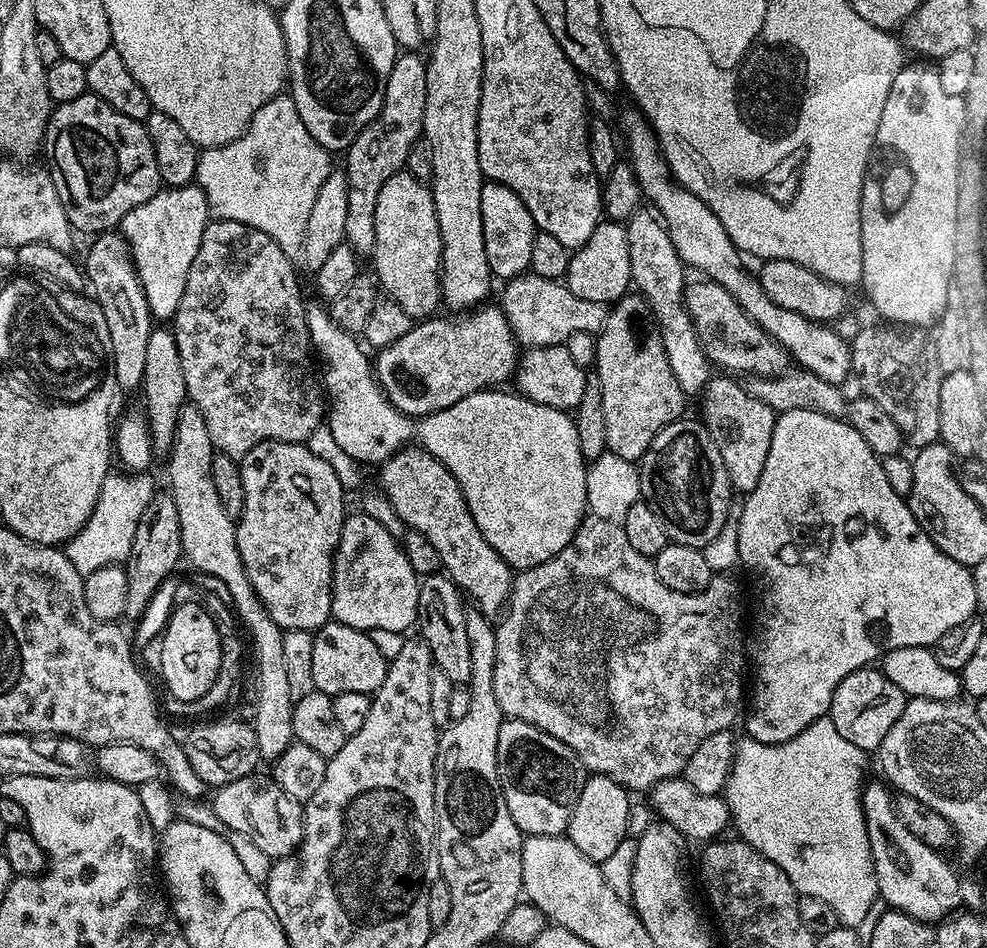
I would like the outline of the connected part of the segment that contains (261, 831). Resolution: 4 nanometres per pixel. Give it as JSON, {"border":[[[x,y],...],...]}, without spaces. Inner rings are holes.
{"border":[[[260,775],[243,776],[229,784],[219,785],[213,791],[216,793],[210,799],[210,806],[225,828],[246,834],[262,854],[270,858],[287,858],[304,841],[304,804],[290,798],[290,794],[286,794],[271,775]]]}

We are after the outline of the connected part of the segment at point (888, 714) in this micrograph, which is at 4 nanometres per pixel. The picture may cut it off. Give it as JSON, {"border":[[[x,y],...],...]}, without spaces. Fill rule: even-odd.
{"border":[[[869,666],[846,674],[846,678],[838,682],[828,716],[846,742],[854,742],[854,746],[861,748],[864,753],[872,754],[879,749],[886,734],[890,734],[890,726],[902,718],[902,710],[908,701],[909,697],[898,690],[898,686],[894,686],[894,682],[890,682],[879,667]]]}

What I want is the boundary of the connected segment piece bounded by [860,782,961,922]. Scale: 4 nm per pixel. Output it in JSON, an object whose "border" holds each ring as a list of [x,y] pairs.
{"border":[[[884,782],[879,783],[865,783],[860,798],[864,807],[864,821],[868,831],[874,870],[876,871],[876,891],[879,899],[885,900],[888,903],[885,905],[889,909],[904,912],[907,916],[914,917],[915,920],[939,922],[953,915],[961,907],[961,905],[959,906],[960,880],[956,877],[955,870],[940,857],[943,855],[937,849],[926,846],[926,842],[922,842],[922,838],[917,838],[914,834],[910,834],[910,830],[906,830],[906,824],[896,813],[896,802],[889,785]]]}

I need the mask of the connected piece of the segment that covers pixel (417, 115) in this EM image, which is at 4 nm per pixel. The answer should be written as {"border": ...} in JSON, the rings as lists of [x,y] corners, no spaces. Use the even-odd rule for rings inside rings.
{"border":[[[404,50],[397,55],[394,66],[390,66],[390,78],[386,78],[386,90],[384,91],[384,97],[382,98],[382,110],[378,110],[378,114],[375,118],[363,128],[358,134],[358,138],[354,138],[352,145],[346,149],[348,165],[343,165],[342,168],[346,182],[348,183],[346,186],[346,234],[344,235],[344,239],[358,254],[371,254],[374,250],[374,206],[378,206],[378,194],[382,190],[382,185],[384,185],[391,176],[401,172],[404,168],[406,158],[410,154],[410,150],[416,144],[421,143],[424,134],[424,115],[426,114],[426,70],[428,69],[428,66],[425,57],[423,55],[419,56],[420,54],[421,53],[416,50]]]}

